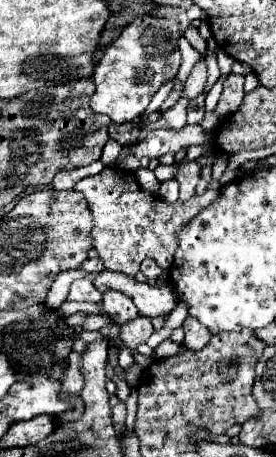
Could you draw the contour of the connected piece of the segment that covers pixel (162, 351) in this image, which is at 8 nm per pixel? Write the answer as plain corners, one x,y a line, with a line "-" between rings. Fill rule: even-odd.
163,340
153,352
155,352
155,358
169,358
169,356
175,356
175,352
179,352
181,346
171,342
171,340

